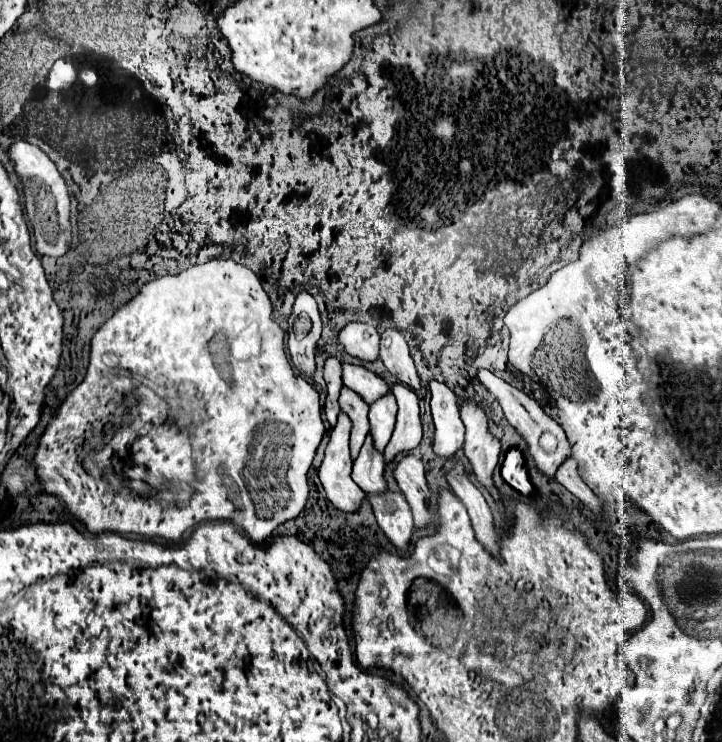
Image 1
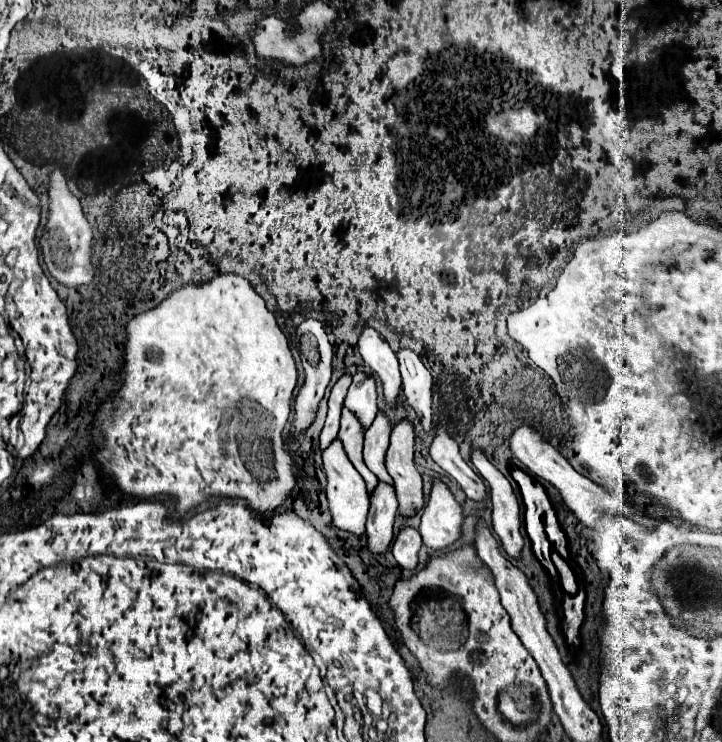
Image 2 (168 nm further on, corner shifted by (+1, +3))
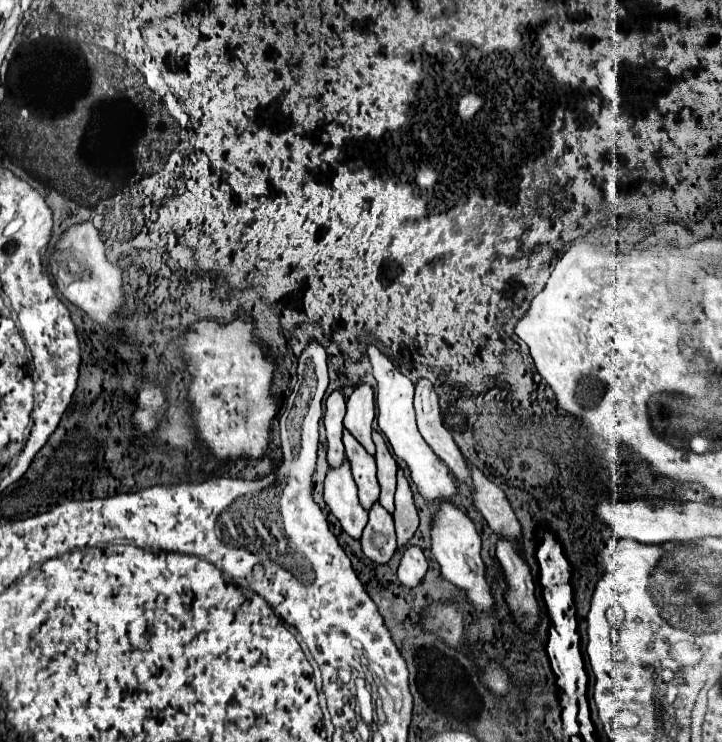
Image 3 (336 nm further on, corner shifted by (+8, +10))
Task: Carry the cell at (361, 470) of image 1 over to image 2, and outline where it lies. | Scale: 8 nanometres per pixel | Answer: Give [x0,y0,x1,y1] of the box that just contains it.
[366,482,398,554]

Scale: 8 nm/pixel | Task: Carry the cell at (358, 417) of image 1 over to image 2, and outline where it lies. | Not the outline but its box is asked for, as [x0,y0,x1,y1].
[338,408,378,494]

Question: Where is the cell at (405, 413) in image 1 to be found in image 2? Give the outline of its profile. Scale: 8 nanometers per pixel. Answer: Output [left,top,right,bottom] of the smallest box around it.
[386,420,424,518]

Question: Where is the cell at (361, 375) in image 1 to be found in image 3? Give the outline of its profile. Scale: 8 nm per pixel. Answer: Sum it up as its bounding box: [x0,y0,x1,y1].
[345,383,375,455]

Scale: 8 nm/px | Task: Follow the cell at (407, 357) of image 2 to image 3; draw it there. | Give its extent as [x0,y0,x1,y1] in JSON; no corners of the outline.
[413,379,469,485]

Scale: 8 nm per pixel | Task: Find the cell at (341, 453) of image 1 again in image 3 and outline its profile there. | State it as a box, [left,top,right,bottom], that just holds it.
[323,461,367,539]

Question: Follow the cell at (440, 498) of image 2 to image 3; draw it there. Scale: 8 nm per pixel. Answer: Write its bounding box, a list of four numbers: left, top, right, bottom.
[431,501,493,611]

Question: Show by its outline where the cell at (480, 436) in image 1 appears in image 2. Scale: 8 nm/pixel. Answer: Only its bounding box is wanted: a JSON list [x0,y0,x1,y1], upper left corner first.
[472,450,524,560]

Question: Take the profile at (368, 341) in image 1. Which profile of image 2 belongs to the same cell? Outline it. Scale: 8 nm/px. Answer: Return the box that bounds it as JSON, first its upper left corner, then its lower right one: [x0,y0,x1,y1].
[358,328,402,408]

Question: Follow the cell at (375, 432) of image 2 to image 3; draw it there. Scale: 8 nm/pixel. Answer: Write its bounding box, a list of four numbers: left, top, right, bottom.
[373,431,397,513]

